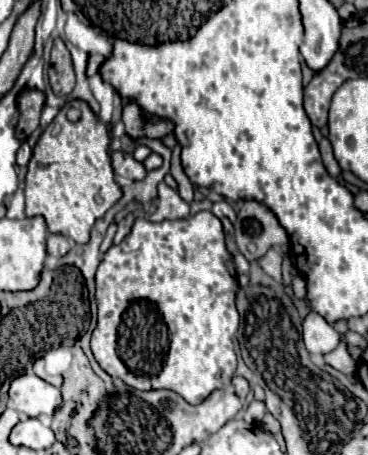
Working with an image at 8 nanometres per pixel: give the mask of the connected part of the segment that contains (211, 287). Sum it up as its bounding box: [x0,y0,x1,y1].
[91,211,239,405]

